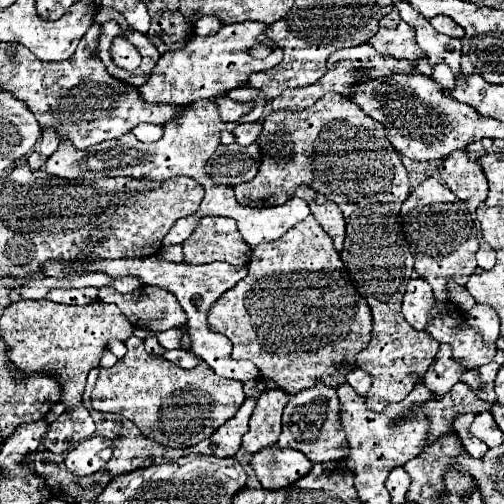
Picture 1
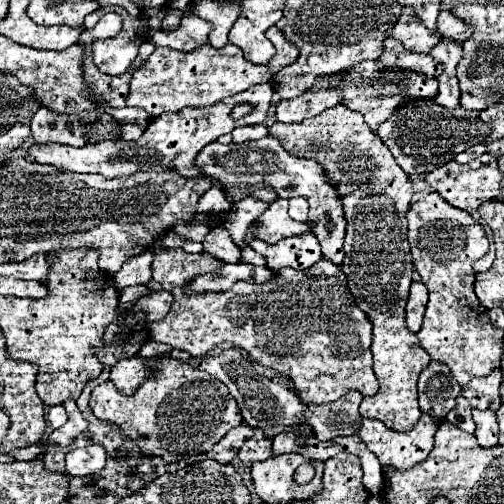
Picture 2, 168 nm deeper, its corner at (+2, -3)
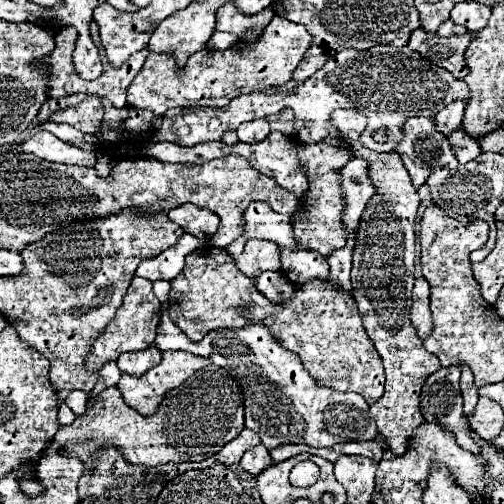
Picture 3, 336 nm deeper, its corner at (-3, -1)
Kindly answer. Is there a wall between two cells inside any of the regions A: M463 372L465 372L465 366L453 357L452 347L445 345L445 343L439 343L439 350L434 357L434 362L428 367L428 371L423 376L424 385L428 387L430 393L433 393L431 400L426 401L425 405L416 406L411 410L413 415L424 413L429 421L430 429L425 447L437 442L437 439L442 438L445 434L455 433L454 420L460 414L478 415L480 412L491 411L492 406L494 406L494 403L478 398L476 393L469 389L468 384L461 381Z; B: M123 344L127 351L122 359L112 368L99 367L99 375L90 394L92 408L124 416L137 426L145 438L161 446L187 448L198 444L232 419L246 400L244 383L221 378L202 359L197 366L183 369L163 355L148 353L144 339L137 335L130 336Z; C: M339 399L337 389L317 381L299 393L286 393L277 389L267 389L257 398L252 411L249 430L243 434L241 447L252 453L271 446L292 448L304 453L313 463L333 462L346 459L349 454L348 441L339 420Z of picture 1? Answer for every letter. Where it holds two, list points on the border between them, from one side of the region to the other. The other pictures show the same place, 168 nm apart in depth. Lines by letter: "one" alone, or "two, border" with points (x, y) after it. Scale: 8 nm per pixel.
A: two, border (460, 381), (440, 397), (433, 395)
B: one
C: two, border (289, 393), (280, 419), (281, 425), (276, 441), (277, 444)

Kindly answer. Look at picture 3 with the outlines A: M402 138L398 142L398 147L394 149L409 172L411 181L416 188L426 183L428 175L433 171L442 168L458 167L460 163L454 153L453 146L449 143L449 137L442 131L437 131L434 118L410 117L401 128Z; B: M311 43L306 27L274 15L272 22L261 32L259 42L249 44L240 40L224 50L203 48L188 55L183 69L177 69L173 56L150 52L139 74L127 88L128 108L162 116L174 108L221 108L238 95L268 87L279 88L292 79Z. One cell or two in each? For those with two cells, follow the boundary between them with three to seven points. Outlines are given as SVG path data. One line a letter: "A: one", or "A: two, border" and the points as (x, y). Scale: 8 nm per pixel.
A: one
B: one

